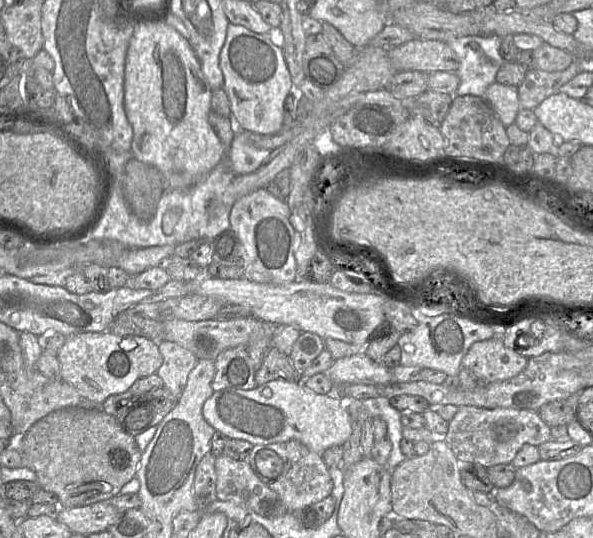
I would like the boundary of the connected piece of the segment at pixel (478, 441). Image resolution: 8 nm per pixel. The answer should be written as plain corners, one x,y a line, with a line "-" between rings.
471,405
458,407
443,437
460,462
460,478
469,491
490,494
495,488
487,468
499,464
512,464
518,451
525,445
540,446
552,439
550,427
538,412
513,408
483,408

